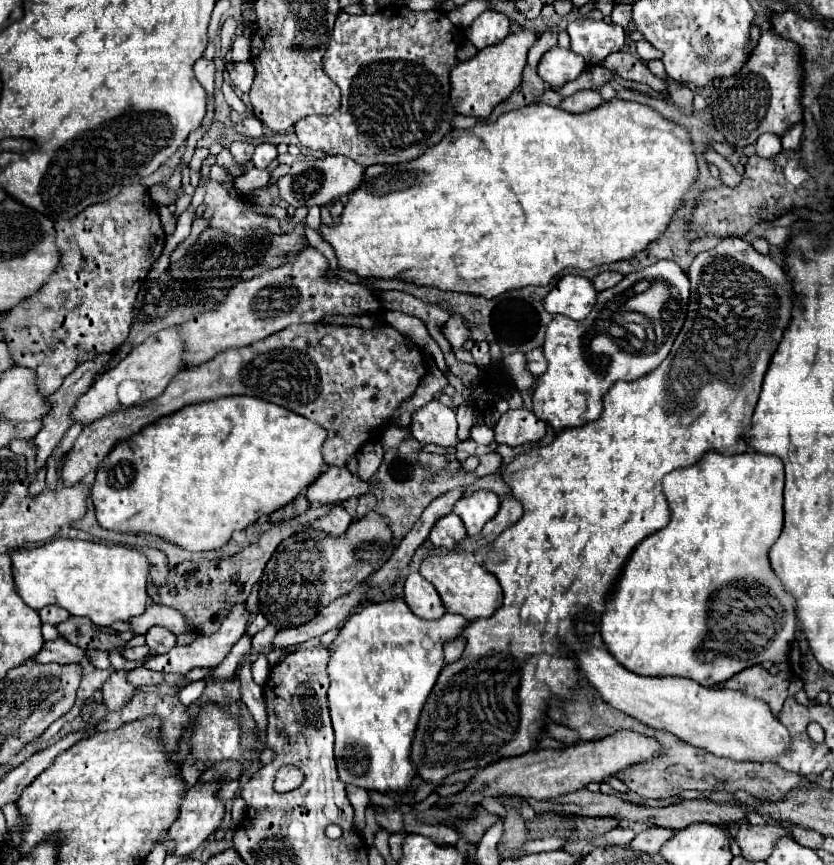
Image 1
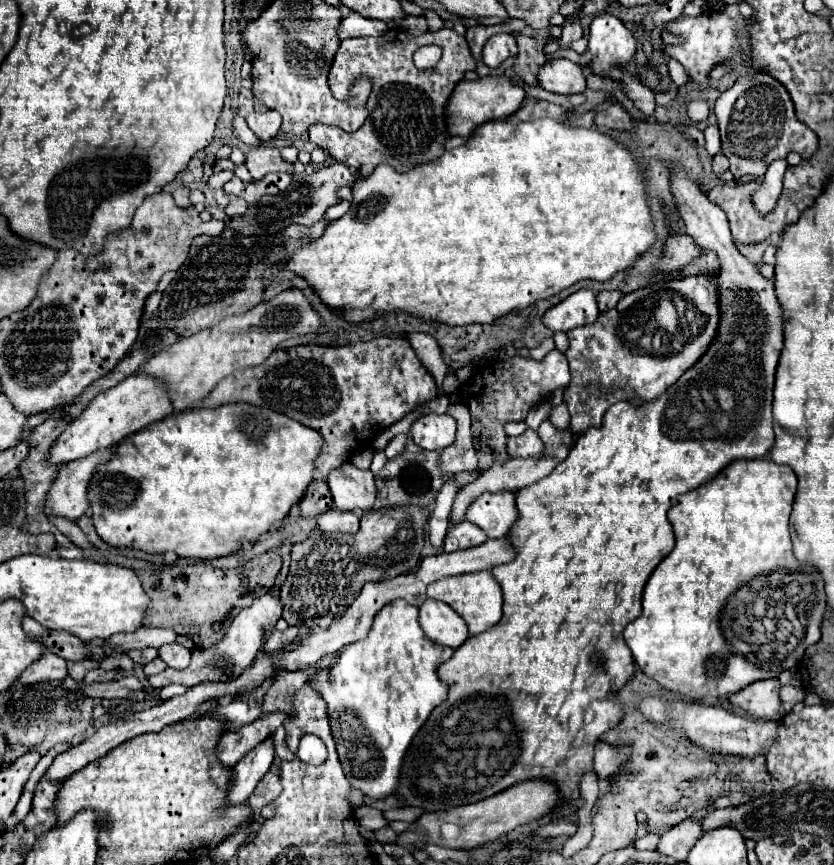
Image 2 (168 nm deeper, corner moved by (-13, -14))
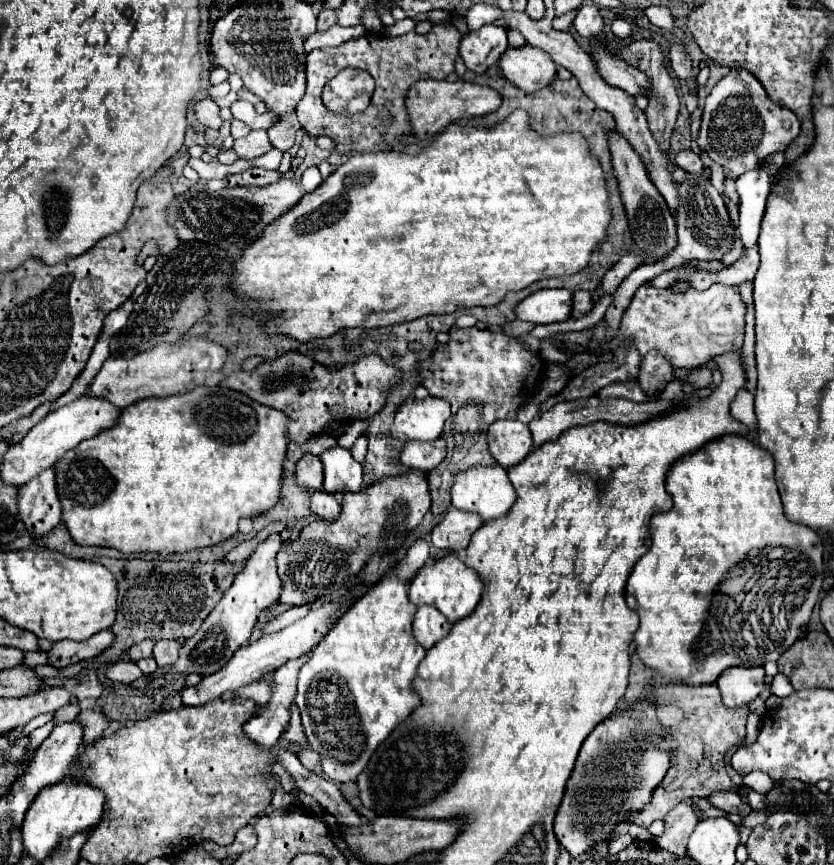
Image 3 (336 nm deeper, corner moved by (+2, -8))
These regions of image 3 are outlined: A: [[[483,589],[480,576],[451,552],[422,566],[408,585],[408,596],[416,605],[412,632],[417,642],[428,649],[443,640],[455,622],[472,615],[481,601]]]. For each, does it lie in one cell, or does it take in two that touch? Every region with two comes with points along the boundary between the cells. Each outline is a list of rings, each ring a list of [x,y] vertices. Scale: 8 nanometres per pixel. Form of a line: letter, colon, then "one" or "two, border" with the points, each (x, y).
A: two, border (416, 605), (421, 603), (433, 605), (452, 624)

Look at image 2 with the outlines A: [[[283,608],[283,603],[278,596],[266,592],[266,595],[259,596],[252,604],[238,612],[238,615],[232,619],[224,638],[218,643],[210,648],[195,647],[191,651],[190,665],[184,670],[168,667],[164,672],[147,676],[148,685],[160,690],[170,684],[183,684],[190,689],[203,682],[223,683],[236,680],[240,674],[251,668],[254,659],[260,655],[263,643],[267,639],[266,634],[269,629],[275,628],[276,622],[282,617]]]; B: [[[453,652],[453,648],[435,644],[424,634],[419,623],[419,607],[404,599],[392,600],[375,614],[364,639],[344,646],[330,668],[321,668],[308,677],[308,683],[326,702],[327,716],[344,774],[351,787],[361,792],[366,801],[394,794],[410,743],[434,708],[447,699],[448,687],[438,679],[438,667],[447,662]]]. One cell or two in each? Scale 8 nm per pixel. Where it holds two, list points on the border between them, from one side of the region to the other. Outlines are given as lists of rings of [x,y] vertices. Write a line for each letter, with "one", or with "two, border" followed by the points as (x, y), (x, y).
A: one
B: one

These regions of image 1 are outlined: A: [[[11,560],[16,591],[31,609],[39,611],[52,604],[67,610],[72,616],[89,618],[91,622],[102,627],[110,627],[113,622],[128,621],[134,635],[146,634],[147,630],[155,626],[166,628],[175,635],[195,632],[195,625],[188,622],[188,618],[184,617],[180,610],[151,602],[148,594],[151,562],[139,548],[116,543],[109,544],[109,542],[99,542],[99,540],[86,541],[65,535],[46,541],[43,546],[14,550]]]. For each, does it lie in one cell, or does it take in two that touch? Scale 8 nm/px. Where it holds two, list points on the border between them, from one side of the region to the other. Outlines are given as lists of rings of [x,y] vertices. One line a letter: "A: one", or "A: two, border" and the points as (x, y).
A: two, border (150, 601), (141, 613), (134, 615), (128, 621)

